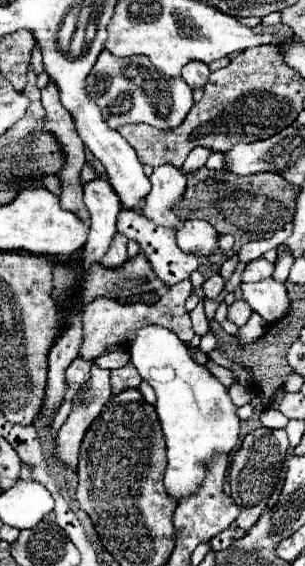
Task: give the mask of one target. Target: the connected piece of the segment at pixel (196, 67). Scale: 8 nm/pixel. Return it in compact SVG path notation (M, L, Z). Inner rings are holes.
M190 62L190 66L184 66L182 70L182 78L192 90L202 88L208 82L208 76L210 76L210 70L202 62Z

